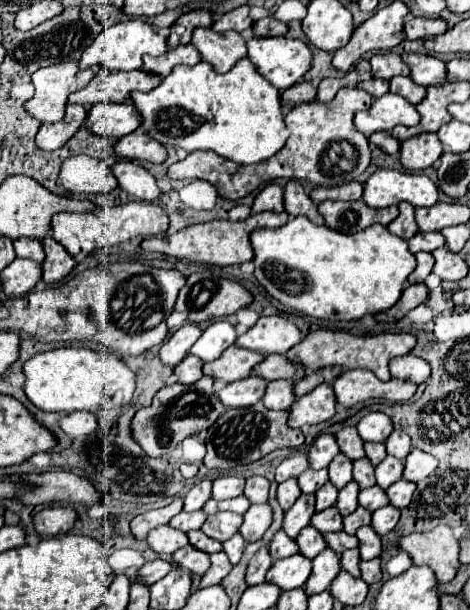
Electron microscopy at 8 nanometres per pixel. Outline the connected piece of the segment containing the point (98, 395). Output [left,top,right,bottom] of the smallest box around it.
[23,348,135,412]

